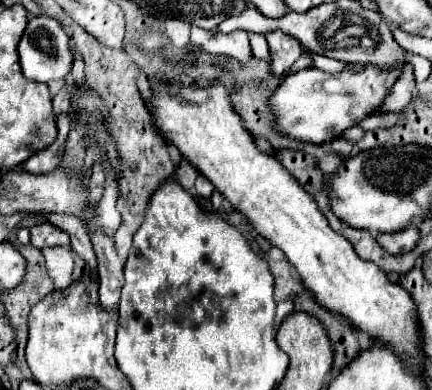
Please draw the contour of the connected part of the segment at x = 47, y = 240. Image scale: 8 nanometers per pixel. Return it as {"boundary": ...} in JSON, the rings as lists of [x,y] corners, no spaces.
{"boundary":[[[40,222],[30,228],[30,244],[36,248],[62,246],[62,244],[70,244],[70,238],[58,226],[54,226],[50,222]]]}

